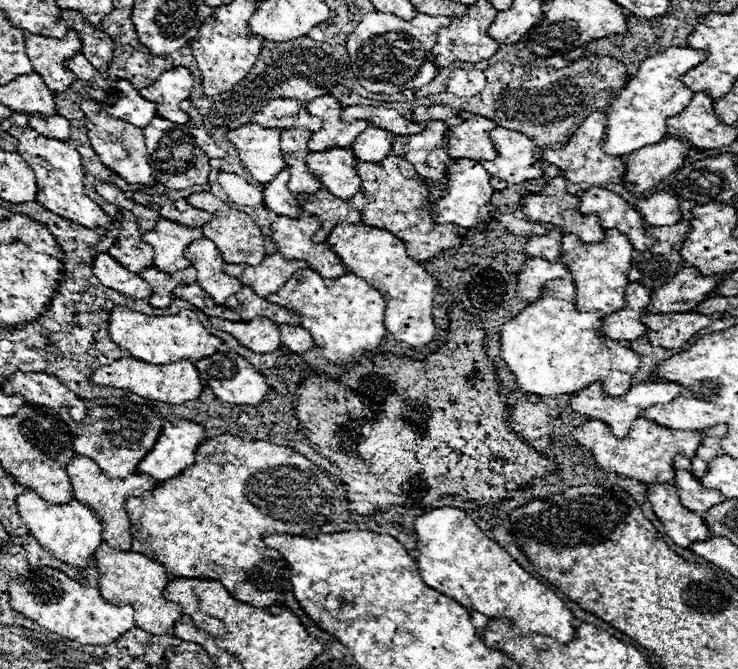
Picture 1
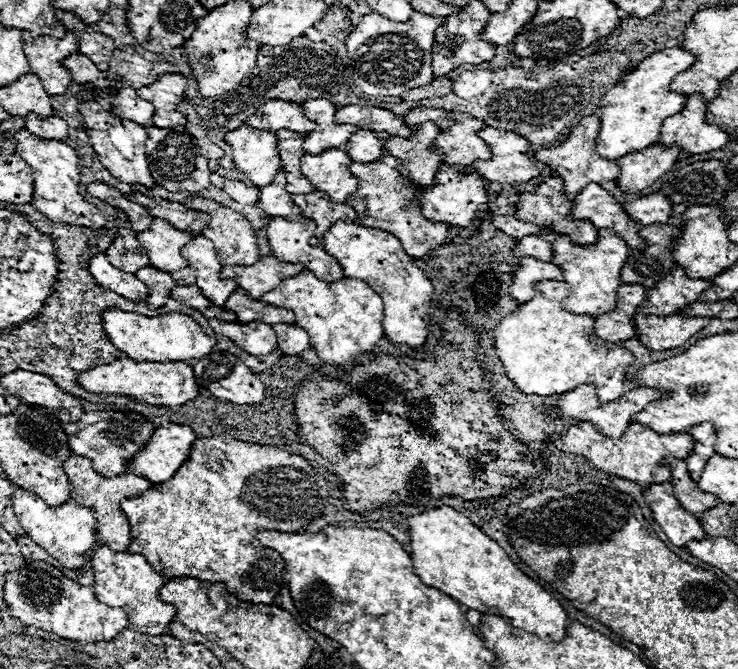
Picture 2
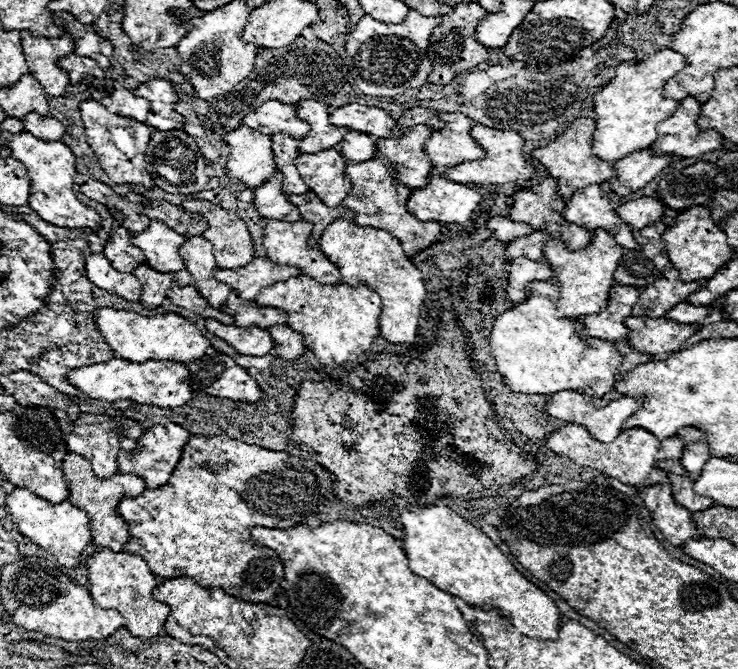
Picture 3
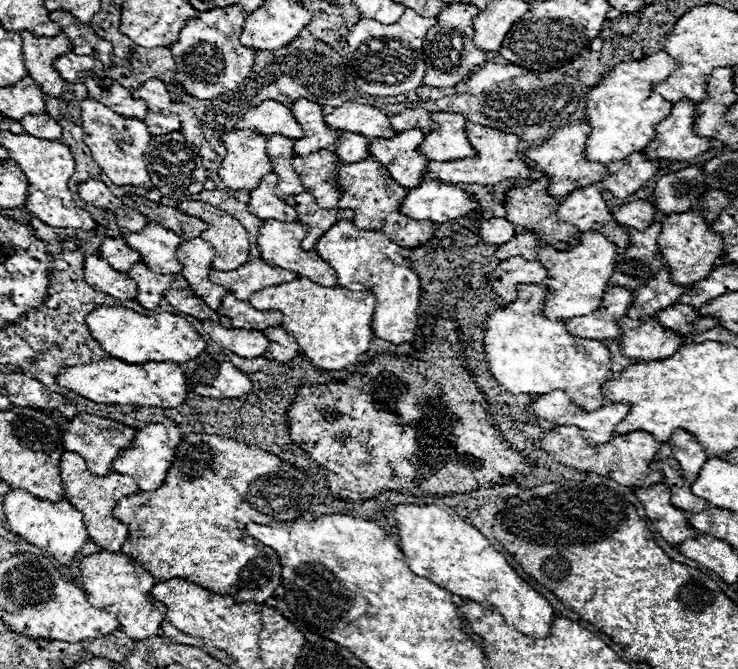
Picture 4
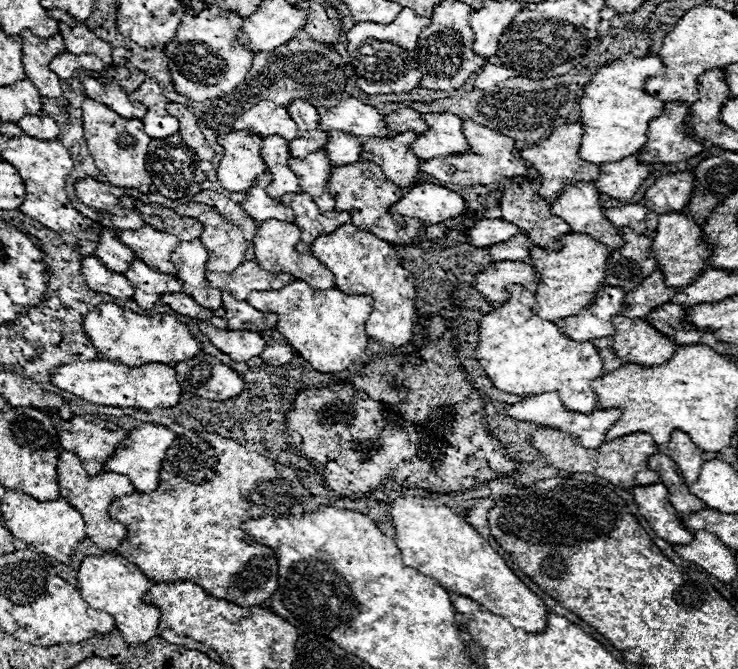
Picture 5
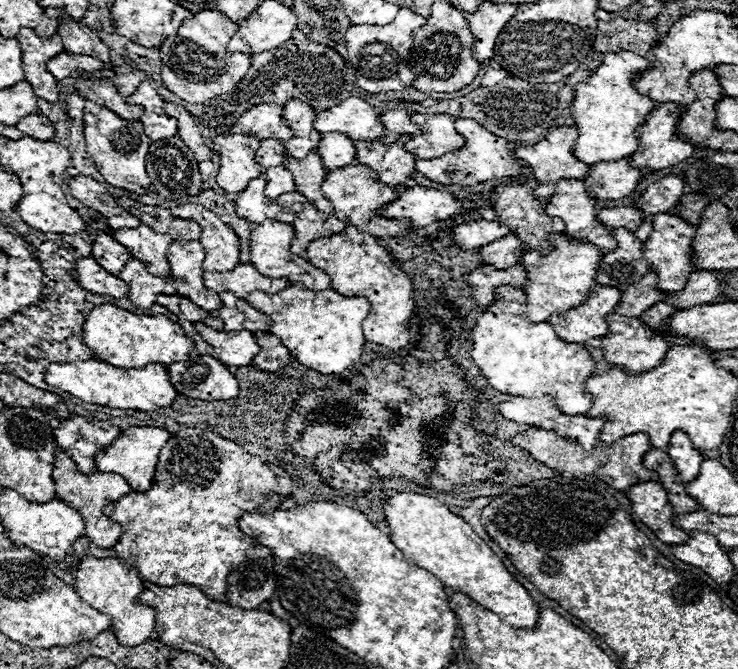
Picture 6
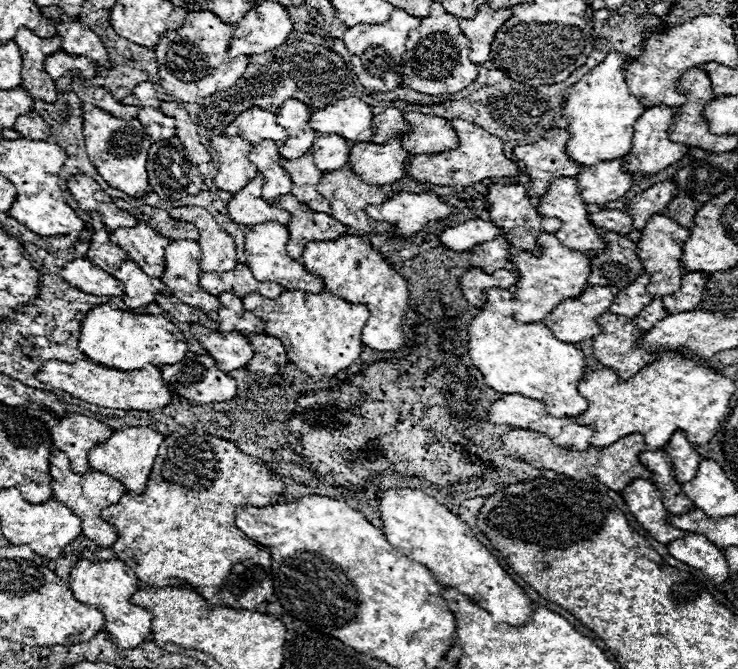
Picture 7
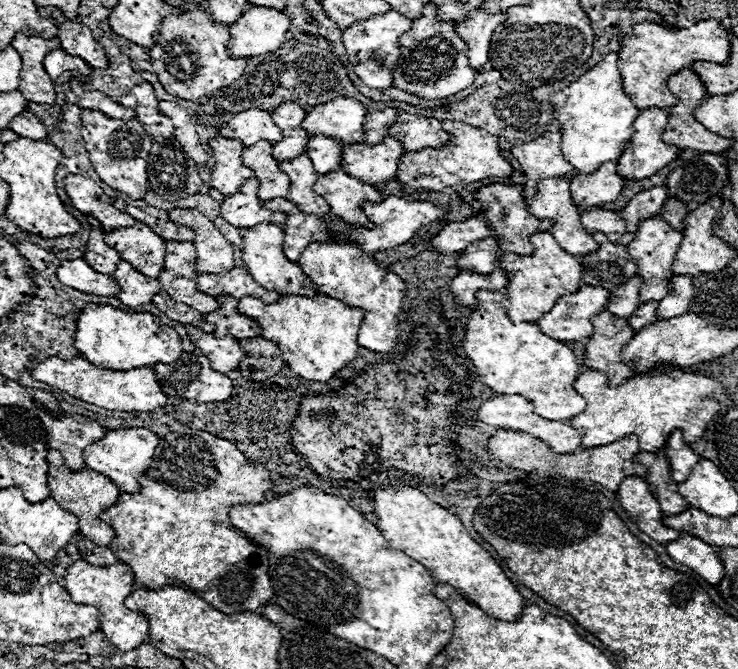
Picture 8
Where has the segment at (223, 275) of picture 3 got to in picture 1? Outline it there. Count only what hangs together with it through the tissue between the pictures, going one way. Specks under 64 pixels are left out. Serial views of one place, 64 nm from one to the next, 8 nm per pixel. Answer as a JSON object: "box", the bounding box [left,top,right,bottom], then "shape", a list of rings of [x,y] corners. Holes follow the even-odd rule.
{"box":[224,254,310,296],"shape":[[[280,254],[266,256],[260,264],[248,266],[248,264],[224,264],[224,272],[228,276],[238,278],[244,286],[250,286],[258,296],[268,296],[282,288],[282,284],[296,272],[306,270],[310,264],[300,260],[286,260]]]}

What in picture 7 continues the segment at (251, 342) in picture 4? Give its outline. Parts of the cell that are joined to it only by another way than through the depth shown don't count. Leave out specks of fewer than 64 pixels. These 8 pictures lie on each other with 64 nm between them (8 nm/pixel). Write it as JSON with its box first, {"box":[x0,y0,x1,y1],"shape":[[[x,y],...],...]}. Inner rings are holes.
{"box":[190,324,252,372],"shape":[[[192,324],[190,332],[200,342],[200,346],[208,350],[208,354],[216,362],[216,368],[222,372],[244,368],[244,364],[248,364],[248,360],[252,358],[252,348],[246,336],[236,336],[236,332],[220,334],[200,324]]]}

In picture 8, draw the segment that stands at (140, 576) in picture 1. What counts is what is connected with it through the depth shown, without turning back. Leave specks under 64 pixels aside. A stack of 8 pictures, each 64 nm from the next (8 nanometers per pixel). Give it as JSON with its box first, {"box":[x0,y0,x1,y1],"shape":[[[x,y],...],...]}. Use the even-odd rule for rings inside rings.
{"box":[64,560,148,652],"shape":[[[78,560],[66,568],[64,588],[68,590],[70,600],[82,602],[82,604],[92,604],[98,610],[100,630],[116,648],[126,652],[126,650],[138,648],[140,644],[144,644],[148,640],[148,620],[142,614],[128,610],[122,604],[122,600],[134,590],[134,576],[126,564],[114,564],[108,568],[100,568],[100,566],[88,564],[84,560]]]}

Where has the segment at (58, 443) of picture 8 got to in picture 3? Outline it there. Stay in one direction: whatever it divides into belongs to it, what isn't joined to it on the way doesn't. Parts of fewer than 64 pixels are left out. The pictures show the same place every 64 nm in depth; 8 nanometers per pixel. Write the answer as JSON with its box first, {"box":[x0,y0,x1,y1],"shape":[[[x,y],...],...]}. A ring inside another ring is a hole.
{"box":[64,414,146,478],"shape":[[[80,414],[80,418],[76,418],[72,422],[72,430],[68,434],[64,434],[64,442],[66,442],[68,452],[80,454],[92,464],[92,470],[96,476],[108,478],[118,472],[118,462],[116,462],[118,454],[132,452],[138,446],[138,440],[144,432],[146,432],[146,428],[134,420],[114,418],[114,416],[98,416],[98,414]]]}

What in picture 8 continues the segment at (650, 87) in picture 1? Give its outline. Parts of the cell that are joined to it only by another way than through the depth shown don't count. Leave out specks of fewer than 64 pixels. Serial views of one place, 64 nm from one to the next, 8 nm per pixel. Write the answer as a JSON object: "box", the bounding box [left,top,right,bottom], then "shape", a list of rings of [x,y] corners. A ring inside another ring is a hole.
{"box":[552,54,640,180],"shape":[[[618,54],[604,56],[576,82],[552,96],[552,108],[562,132],[562,154],[574,166],[572,172],[564,174],[568,180],[572,180],[576,174],[590,174],[604,162],[616,160],[632,136],[632,122],[640,112],[622,90],[622,78],[616,68],[616,60]]]}

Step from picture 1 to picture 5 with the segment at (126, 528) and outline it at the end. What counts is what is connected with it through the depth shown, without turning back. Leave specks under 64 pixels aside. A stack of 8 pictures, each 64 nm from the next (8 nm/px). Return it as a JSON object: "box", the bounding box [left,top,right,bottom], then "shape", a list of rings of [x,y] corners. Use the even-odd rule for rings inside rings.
{"box":[56,452,134,550],"shape":[[[62,452],[58,456],[56,468],[58,468],[58,482],[60,482],[60,498],[64,498],[68,504],[72,504],[82,514],[82,518],[86,522],[86,536],[102,550],[116,550],[126,536],[126,528],[108,516],[108,504],[112,500],[118,500],[120,496],[132,494],[134,492],[132,482],[126,476],[114,474],[114,472],[102,472],[98,476],[88,476],[84,472],[78,456],[74,456],[70,452]]]}

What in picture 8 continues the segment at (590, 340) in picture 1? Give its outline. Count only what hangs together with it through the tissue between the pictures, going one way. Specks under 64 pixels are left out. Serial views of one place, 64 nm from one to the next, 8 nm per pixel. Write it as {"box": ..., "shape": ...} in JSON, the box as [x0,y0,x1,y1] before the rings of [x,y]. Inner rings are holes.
{"box":[464,290,586,420],"shape":[[[478,290],[476,292],[478,304],[472,316],[466,322],[466,334],[464,334],[464,352],[472,360],[480,380],[494,390],[496,394],[520,394],[528,402],[534,404],[534,410],[538,416],[546,420],[568,420],[586,408],[586,400],[574,392],[572,384],[578,376],[578,360],[574,358],[572,350],[568,352],[568,346],[544,336],[540,328],[534,322],[520,322],[512,324],[504,310],[504,294],[502,292],[490,292],[490,290]]]}

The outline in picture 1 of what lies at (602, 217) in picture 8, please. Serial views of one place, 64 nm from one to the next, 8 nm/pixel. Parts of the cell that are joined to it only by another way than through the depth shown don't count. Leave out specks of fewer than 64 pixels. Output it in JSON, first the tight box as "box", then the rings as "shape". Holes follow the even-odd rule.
{"box":[634,192,680,226],"shape":[[[658,192],[650,198],[638,200],[634,206],[642,214],[642,220],[650,226],[672,226],[680,220],[680,200],[668,192]]]}

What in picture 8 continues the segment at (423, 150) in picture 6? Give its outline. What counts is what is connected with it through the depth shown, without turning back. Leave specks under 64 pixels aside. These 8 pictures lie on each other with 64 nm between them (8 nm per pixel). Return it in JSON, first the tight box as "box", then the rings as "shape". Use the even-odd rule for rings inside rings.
{"box":[388,110,450,150],"shape":[[[398,110],[398,120],[388,126],[388,136],[402,142],[406,150],[424,150],[424,148],[440,148],[450,138],[440,128],[440,120],[436,118],[422,118],[418,114],[408,114]]]}

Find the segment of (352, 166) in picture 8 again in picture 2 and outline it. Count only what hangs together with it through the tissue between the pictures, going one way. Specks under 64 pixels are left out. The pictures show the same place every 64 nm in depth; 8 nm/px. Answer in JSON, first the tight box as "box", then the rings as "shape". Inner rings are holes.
{"box":[384,122,442,186],"shape":[[[426,122],[416,126],[416,132],[408,138],[391,136],[384,140],[384,148],[390,156],[398,158],[408,170],[408,180],[418,186],[430,186],[434,182],[436,172],[442,166],[440,152],[432,150],[430,144],[438,136],[438,126],[434,122]]]}

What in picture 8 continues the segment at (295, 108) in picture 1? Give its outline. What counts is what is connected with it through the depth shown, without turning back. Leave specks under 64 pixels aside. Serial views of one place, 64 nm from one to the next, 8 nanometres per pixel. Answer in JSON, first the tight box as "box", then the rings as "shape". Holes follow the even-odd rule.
{"box":[220,108,282,148],"shape":[[[250,108],[232,116],[232,120],[220,128],[220,136],[236,138],[248,148],[260,140],[282,140],[282,130],[272,122],[270,112]]]}

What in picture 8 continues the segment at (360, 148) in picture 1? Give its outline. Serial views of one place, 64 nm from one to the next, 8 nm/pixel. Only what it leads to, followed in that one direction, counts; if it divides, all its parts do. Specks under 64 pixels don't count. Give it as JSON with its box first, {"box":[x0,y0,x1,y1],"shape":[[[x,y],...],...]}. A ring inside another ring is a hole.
{"box":[306,136,342,174],"shape":[[[314,136],[306,144],[306,154],[318,174],[326,174],[340,166],[342,144],[338,140],[328,140],[324,136]]]}

